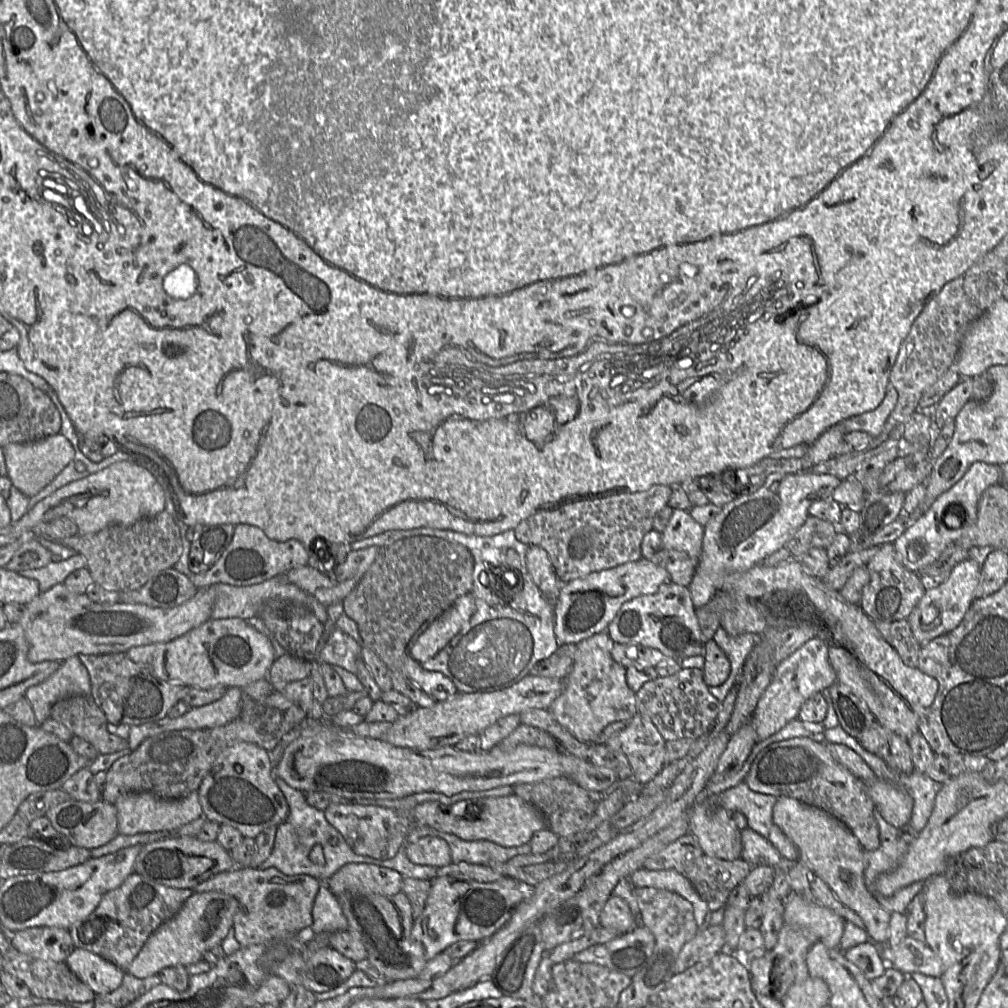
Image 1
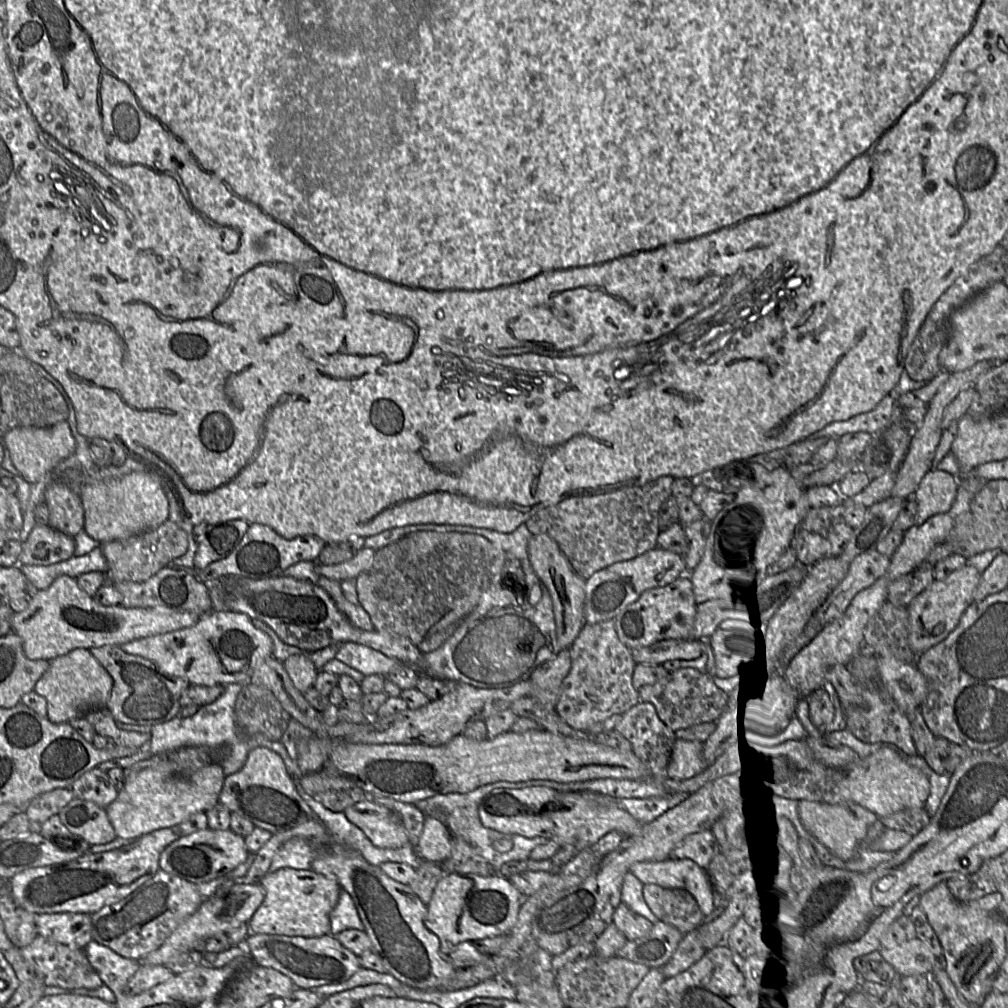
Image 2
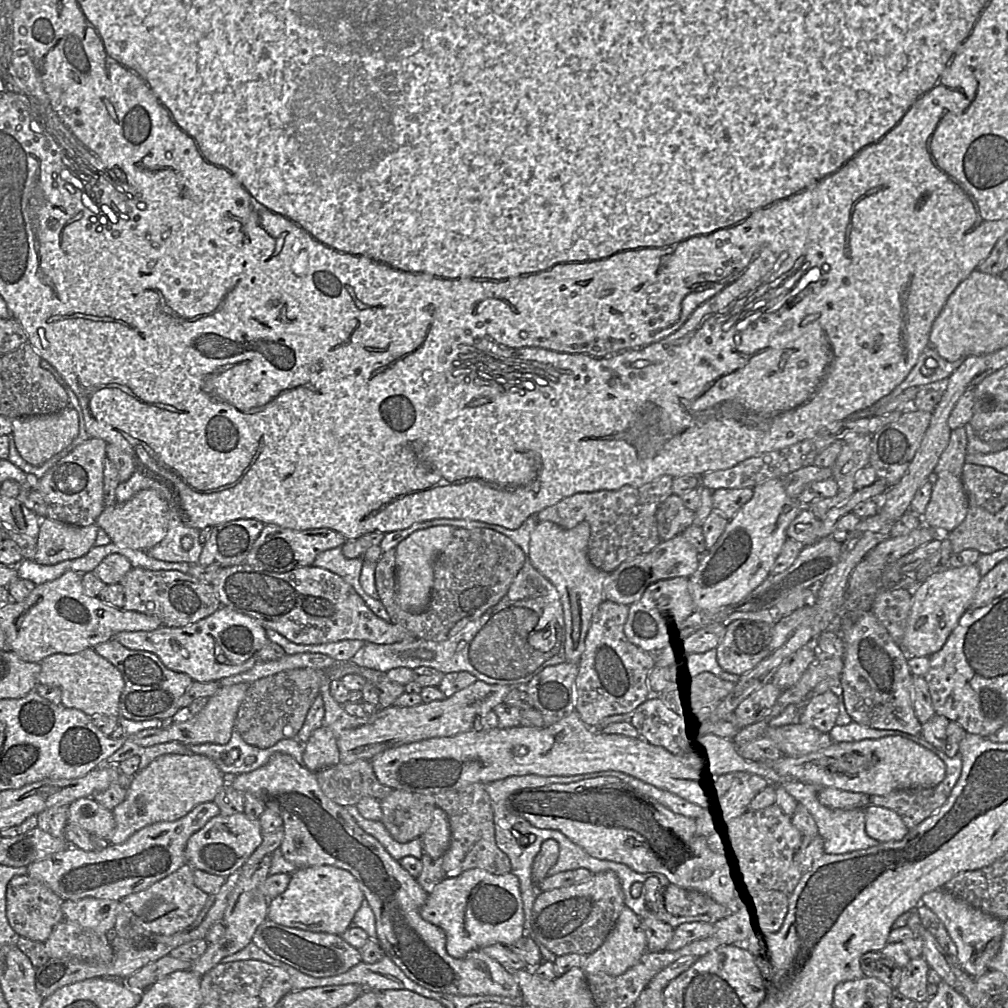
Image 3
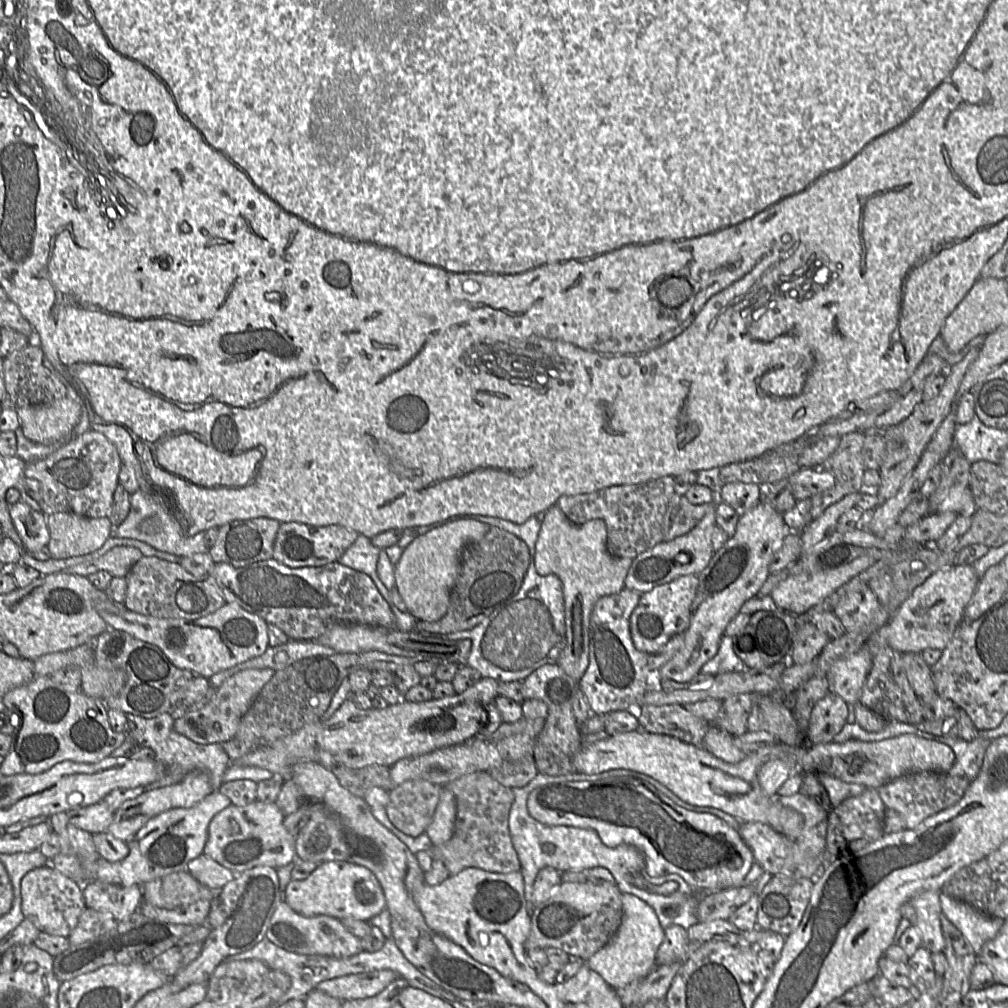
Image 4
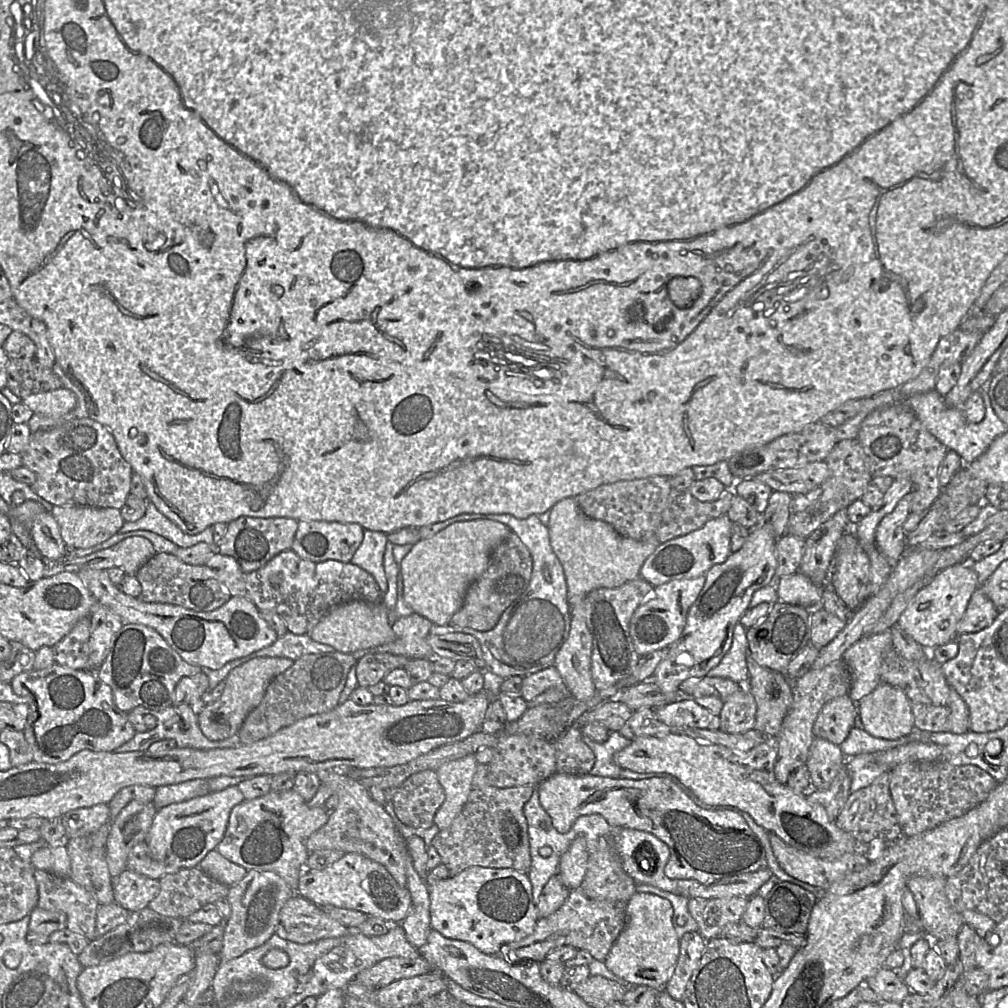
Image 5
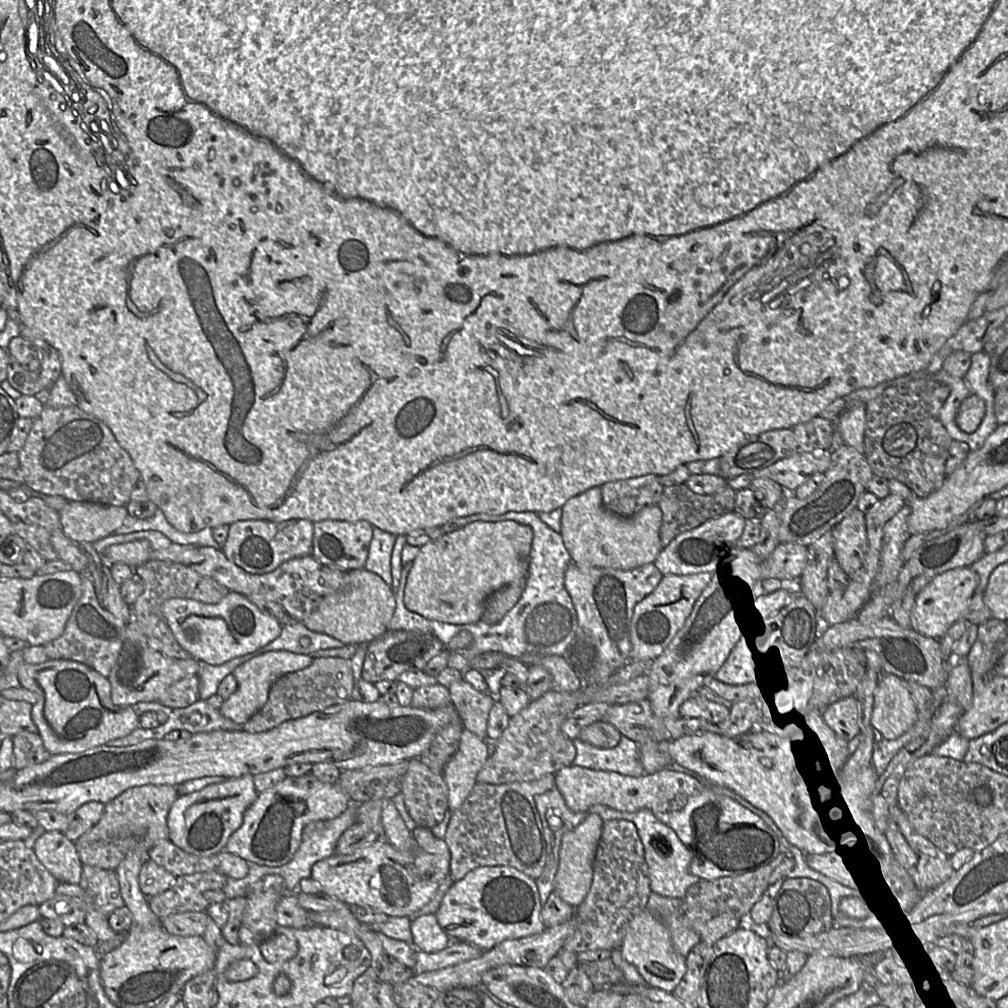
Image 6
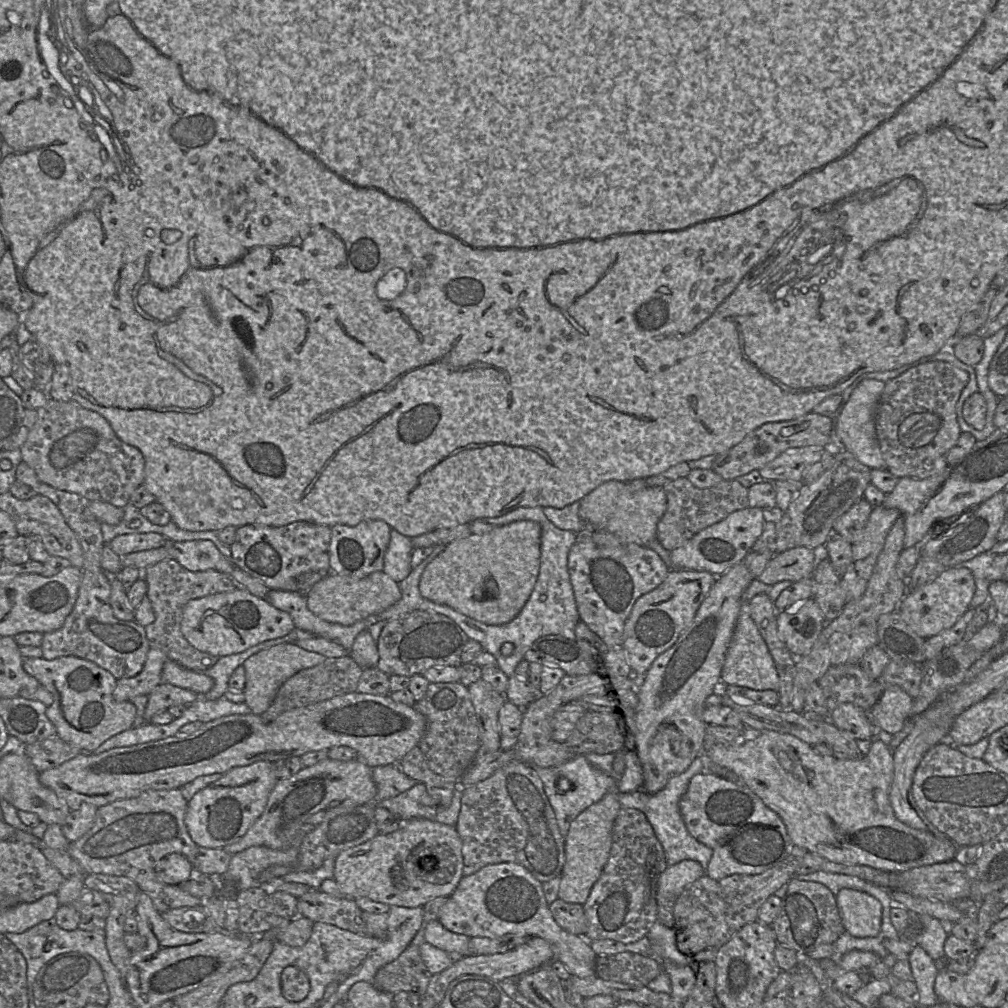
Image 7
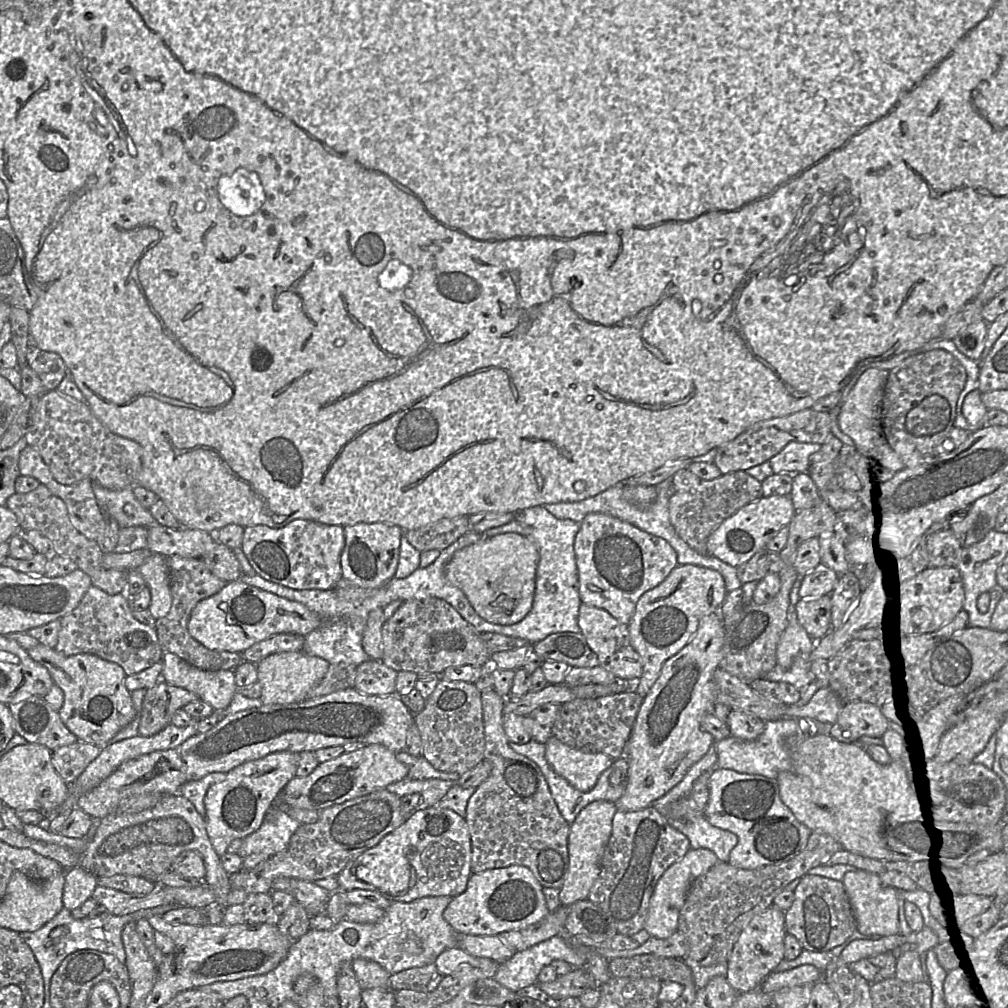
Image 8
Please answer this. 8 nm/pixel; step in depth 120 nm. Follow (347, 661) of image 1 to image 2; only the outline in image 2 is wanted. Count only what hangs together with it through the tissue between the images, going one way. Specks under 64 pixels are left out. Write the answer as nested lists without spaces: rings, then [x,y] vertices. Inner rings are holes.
[[[356,642],[340,644],[334,658],[365,676],[372,674],[386,676],[395,666],[403,664],[398,659],[387,657],[367,645]]]

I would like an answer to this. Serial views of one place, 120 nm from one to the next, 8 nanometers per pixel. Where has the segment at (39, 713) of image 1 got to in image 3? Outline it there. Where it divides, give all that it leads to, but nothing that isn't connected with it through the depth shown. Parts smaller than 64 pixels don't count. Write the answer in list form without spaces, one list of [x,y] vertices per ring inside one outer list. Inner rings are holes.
[[[86,648],[75,654],[56,653],[44,658],[38,676],[40,684],[58,687],[61,704],[81,710],[90,717],[98,715],[119,716],[119,701],[124,688],[121,672],[94,648]]]

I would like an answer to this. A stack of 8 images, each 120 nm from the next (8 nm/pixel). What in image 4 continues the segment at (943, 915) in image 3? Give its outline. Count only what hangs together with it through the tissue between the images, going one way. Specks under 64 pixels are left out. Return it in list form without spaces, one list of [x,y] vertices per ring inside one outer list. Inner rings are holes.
[[[940,891],[940,904],[942,913],[951,921],[951,923],[963,934],[971,944],[976,953],[980,953],[983,945],[993,939],[1000,930],[1003,920],[988,916],[971,905],[951,897],[943,891]]]

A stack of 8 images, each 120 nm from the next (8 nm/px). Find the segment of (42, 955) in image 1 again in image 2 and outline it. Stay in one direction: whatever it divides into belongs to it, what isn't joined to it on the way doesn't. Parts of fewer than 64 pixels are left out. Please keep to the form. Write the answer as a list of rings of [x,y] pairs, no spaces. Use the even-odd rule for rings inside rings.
[[[46,913],[35,917],[38,935],[70,948],[84,949],[91,937],[91,914]]]

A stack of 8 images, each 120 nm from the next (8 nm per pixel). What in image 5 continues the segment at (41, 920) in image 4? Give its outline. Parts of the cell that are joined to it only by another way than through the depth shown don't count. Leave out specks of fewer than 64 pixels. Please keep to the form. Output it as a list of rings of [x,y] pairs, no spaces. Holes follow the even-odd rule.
[[[35,870],[38,886],[37,907],[62,911],[67,916],[66,929],[90,941],[96,936],[96,915],[99,907],[93,895],[68,877],[59,877],[44,870]]]

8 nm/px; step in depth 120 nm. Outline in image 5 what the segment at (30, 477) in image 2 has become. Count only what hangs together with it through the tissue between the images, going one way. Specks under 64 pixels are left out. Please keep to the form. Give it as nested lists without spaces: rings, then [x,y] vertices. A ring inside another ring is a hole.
[[[64,388],[30,395],[21,401],[34,414],[61,416],[72,411],[76,405],[74,394]]]

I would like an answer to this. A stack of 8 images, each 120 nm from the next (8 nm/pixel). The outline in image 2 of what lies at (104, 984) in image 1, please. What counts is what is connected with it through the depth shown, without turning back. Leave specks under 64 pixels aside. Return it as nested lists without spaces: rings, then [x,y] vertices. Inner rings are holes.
[[[94,940],[87,943],[84,952],[103,984],[115,995],[123,994],[127,981],[141,965],[140,960],[123,957]]]

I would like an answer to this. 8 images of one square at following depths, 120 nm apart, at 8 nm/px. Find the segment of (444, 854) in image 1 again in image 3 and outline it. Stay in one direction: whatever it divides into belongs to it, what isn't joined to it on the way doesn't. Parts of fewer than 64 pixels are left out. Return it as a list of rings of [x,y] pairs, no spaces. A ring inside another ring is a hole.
[[[435,806],[430,826],[421,837],[423,853],[431,858],[441,858],[451,841],[451,830],[446,813]]]

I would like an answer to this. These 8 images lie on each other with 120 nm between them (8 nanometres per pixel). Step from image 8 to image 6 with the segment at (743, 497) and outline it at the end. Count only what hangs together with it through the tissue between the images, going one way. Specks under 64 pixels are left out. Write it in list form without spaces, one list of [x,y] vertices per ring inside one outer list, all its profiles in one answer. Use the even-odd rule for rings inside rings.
[[[686,483],[664,487],[661,499],[657,505],[662,511],[660,527],[660,541],[662,549],[676,536],[693,530],[706,521],[718,518],[733,512],[735,507],[736,491],[729,485],[711,495],[700,495],[692,492]]]

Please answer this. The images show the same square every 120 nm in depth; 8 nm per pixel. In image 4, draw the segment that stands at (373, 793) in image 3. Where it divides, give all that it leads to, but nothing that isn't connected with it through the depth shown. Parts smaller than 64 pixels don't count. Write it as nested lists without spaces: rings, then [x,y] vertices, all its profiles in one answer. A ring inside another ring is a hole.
[[[336,765],[332,771],[339,783],[358,797],[363,797],[371,787],[380,787],[386,791],[395,787],[387,766],[370,765],[363,768],[348,768],[343,765]]]

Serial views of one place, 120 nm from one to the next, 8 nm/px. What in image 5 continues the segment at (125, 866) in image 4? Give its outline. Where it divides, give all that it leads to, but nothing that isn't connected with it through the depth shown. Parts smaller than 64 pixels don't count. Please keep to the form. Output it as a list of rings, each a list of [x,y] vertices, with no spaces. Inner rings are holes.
[[[237,785],[209,792],[190,800],[160,808],[145,838],[151,856],[167,865],[178,868],[197,866],[206,854],[216,849],[227,829],[231,810],[244,800]]]

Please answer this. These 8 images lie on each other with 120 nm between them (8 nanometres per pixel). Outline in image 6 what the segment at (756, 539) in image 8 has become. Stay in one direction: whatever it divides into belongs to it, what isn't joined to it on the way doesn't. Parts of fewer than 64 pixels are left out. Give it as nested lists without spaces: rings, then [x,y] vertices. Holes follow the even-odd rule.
[[[734,511],[710,519],[699,527],[676,536],[660,551],[653,563],[663,576],[697,573],[712,575],[740,550],[745,523],[746,519]]]

